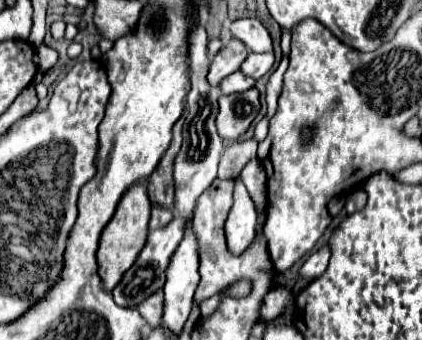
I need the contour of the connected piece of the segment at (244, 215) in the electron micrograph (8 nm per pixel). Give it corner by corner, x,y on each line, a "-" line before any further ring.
236,178
233,207
225,221
225,237
229,251
235,255
243,253
253,241
253,229
255,229
255,205
245,185

